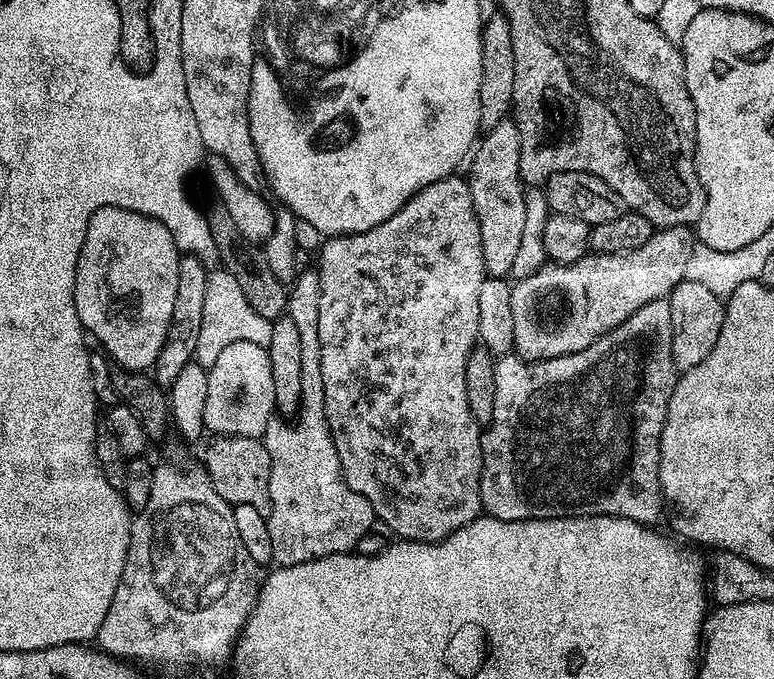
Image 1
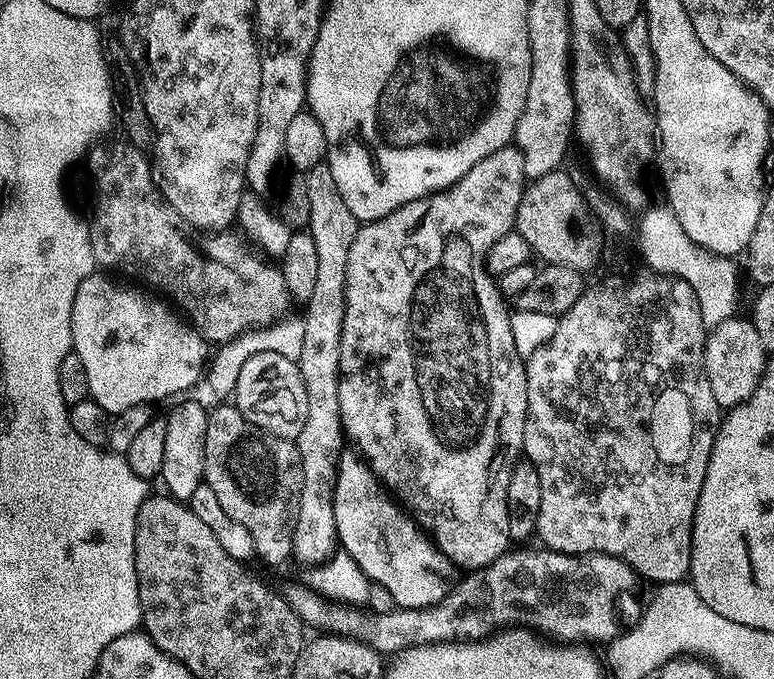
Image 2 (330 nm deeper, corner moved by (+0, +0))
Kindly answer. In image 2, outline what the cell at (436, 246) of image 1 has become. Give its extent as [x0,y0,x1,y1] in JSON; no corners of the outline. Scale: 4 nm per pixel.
[338,146,528,570]

